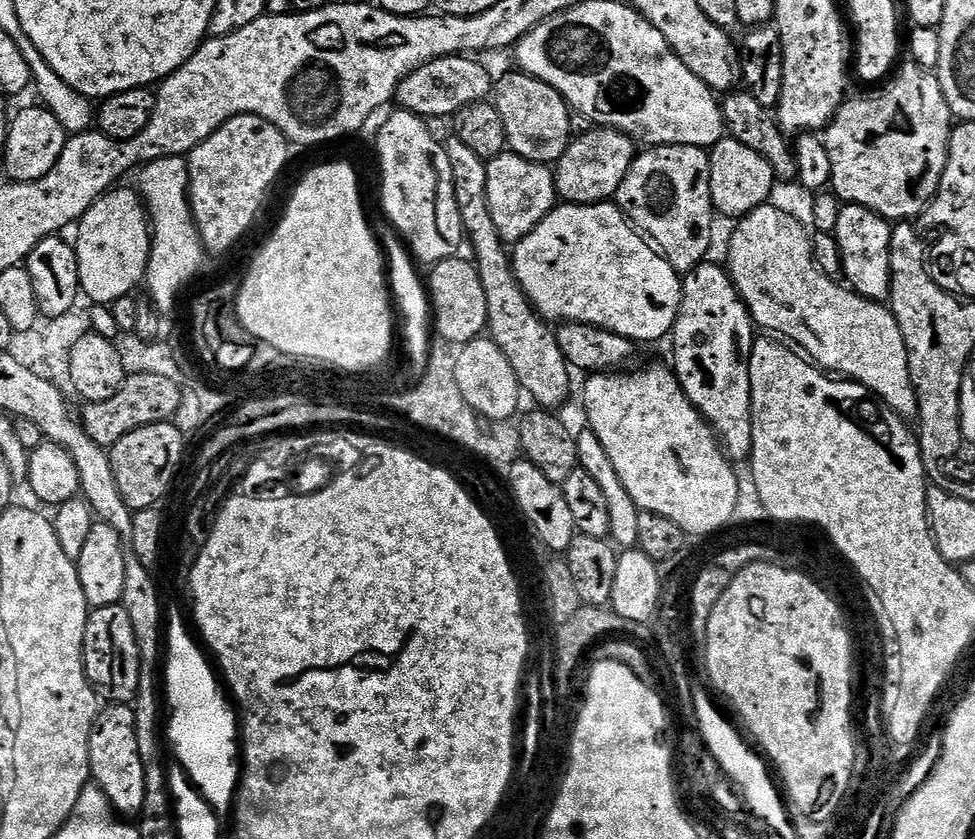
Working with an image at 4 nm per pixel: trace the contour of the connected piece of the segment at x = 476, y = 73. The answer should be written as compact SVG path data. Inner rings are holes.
M461 54L443 56L422 65L396 87L395 103L403 111L413 112L416 116L452 118L463 108L487 101L494 92L494 76L491 76L476 60L479 59Z

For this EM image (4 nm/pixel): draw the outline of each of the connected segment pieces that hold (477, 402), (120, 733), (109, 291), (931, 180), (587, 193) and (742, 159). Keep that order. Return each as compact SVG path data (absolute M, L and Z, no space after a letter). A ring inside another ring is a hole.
M480 337L461 347L455 373L462 396L481 419L493 424L507 423L517 417L522 397L520 383L513 366L489 337Z
M111 704L101 707L90 734L88 771L91 779L110 798L113 808L124 818L136 818L146 802L146 770L138 750L136 709L132 704Z
M117 187L96 200L75 229L80 291L96 306L111 306L123 296L133 295L135 288L145 283L152 249L150 221L139 191L131 192L124 187Z
M911 62L899 65L896 81L881 96L864 96L861 100L845 99L836 116L823 129L822 139L830 154L831 191L844 204L869 208L889 222L908 222L919 217L936 196L948 161L948 147L954 117L942 94L935 71Z
M593 127L584 136L575 137L562 158L556 161L554 171L557 197L570 204L602 204L611 201L637 155L638 148L632 137L612 128Z
M725 138L712 147L708 161L710 162L712 207L719 215L721 212L724 216L743 218L749 216L754 209L769 203L771 188L778 179L770 162L761 154L750 150L750 147L744 146L742 142Z

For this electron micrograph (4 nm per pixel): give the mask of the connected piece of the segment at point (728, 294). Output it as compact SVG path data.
M702 263L683 277L680 316L670 333L670 364L686 398L690 398L716 433L725 455L734 462L747 461L752 455L754 442L750 394L754 325L727 267L720 265L719 268L712 263Z

